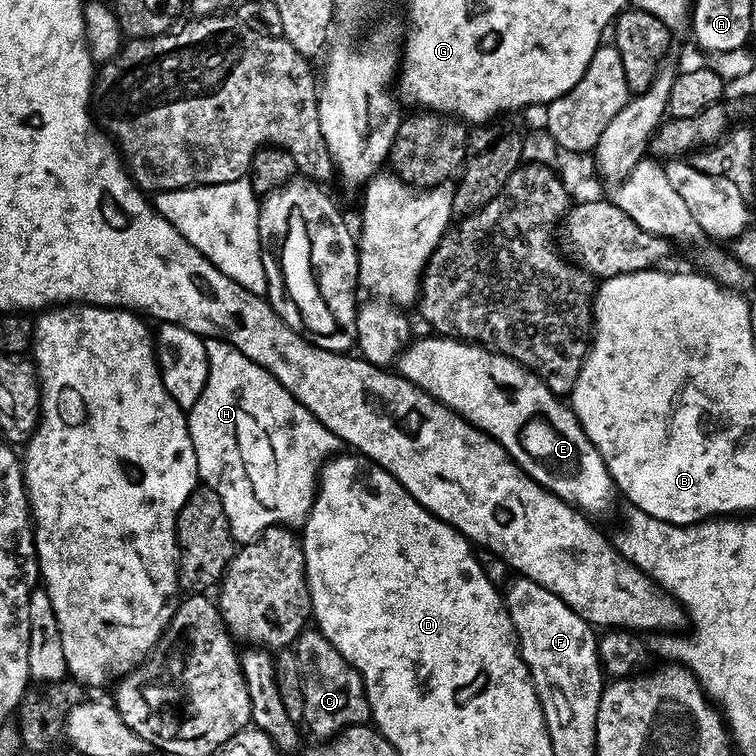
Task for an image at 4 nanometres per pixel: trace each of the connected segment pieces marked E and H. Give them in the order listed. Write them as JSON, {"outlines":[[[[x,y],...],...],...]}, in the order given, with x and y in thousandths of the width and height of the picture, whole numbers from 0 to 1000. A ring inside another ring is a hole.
{"outlines":[[[[566,442],[562,450],[554,447],[546,448],[536,460],[534,467],[526,478],[528,496],[536,497],[542,505],[548,505],[560,519],[567,519],[569,522],[579,532],[585,532],[591,540],[598,540],[610,553],[618,556],[619,560],[630,566],[636,566],[644,577],[651,577],[656,583],[672,597],[672,603],[685,618],[698,628],[702,635],[712,638],[722,648],[728,648],[738,659],[743,659],[749,665],[755,667],[759,672],[766,672],[774,680],[784,680],[783,677],[799,677],[810,667],[810,656],[812,657],[812,642],[810,628],[804,624],[802,611],[796,606],[796,601],[786,590],[786,585],[780,585],[780,579],[775,579],[775,574],[770,569],[770,563],[765,558],[765,553],[759,549],[755,538],[742,525],[734,524],[721,508],[698,487],[692,487],[685,479],[680,479],[675,474],[669,474],[661,466],[649,466],[648,462],[640,460],[636,455],[620,455],[616,450],[601,450],[591,444],[581,442]]],[[[275,447],[270,450],[270,456],[275,470],[275,500],[262,532],[257,532],[257,537],[247,546],[251,579],[257,585],[261,631],[274,644],[284,648],[288,659],[294,659],[294,669],[299,675],[299,685],[307,697],[307,709],[313,717],[336,714],[354,698],[401,694],[407,685],[407,677],[413,672],[413,664],[418,660],[418,643],[425,623],[429,615],[451,597],[452,585],[440,571],[431,569],[431,563],[426,563],[426,558],[421,558],[421,553],[415,553],[415,548],[410,548],[410,542],[405,542],[405,537],[399,537],[399,532],[394,532],[389,526],[389,521],[384,521],[384,516],[378,516],[378,511],[373,511],[373,505],[368,505],[368,500],[362,500],[362,495],[357,495],[351,487],[341,484],[331,474],[325,474],[325,468],[320,468],[298,450]]]]}

